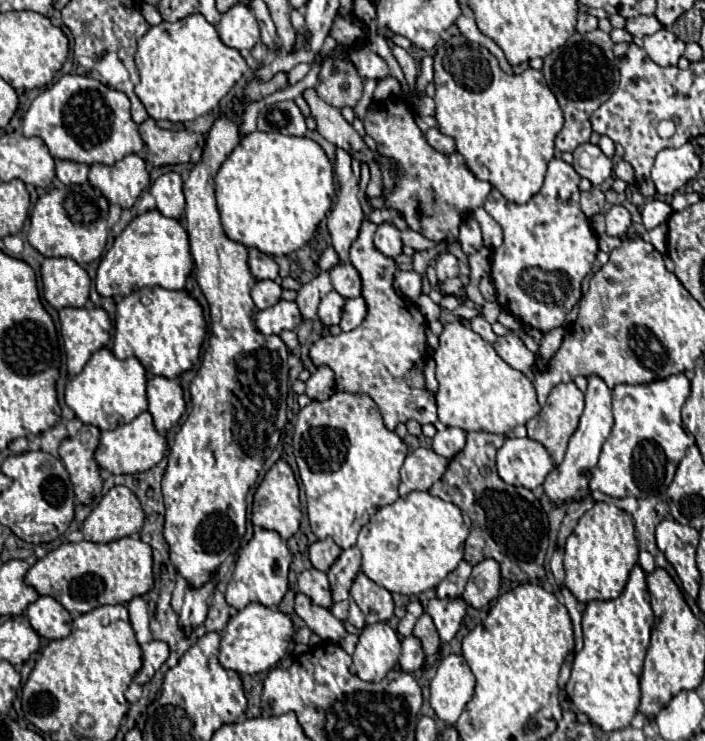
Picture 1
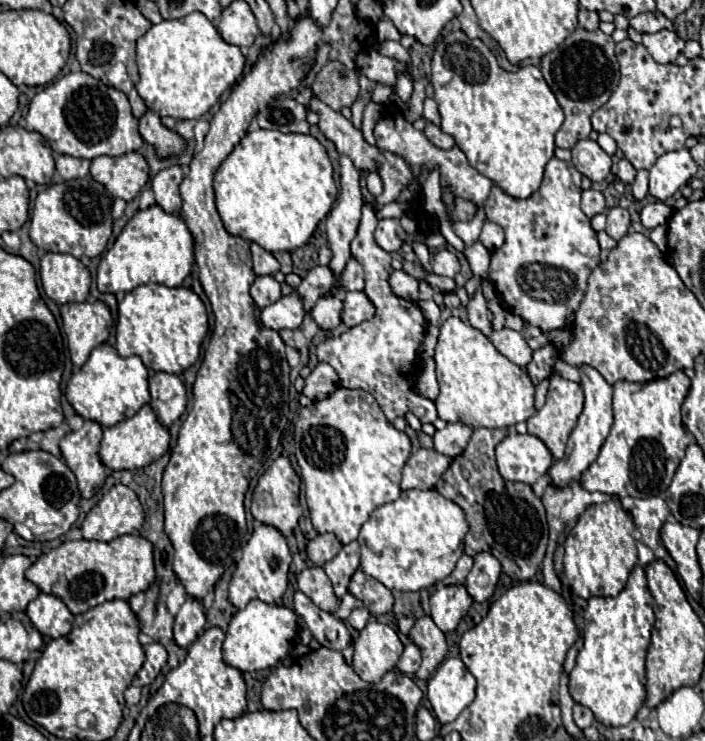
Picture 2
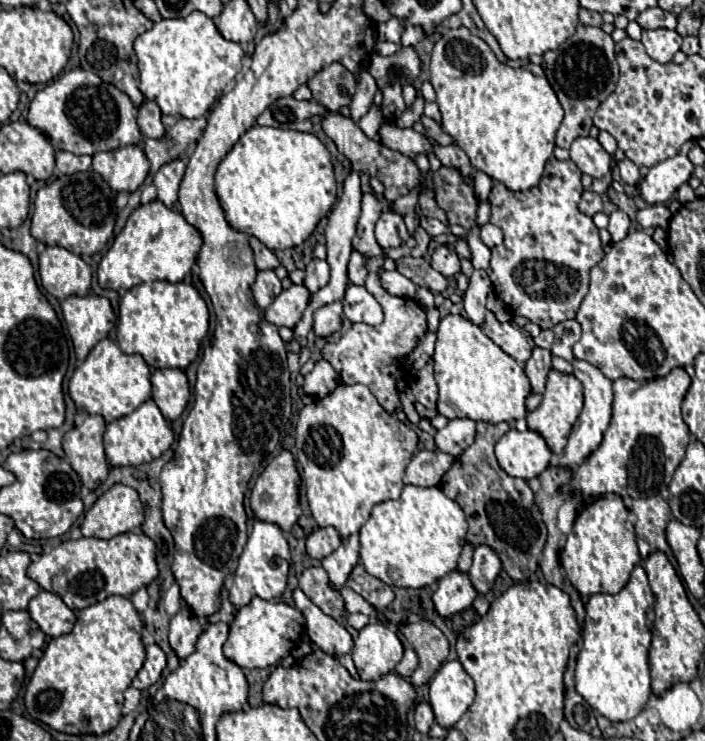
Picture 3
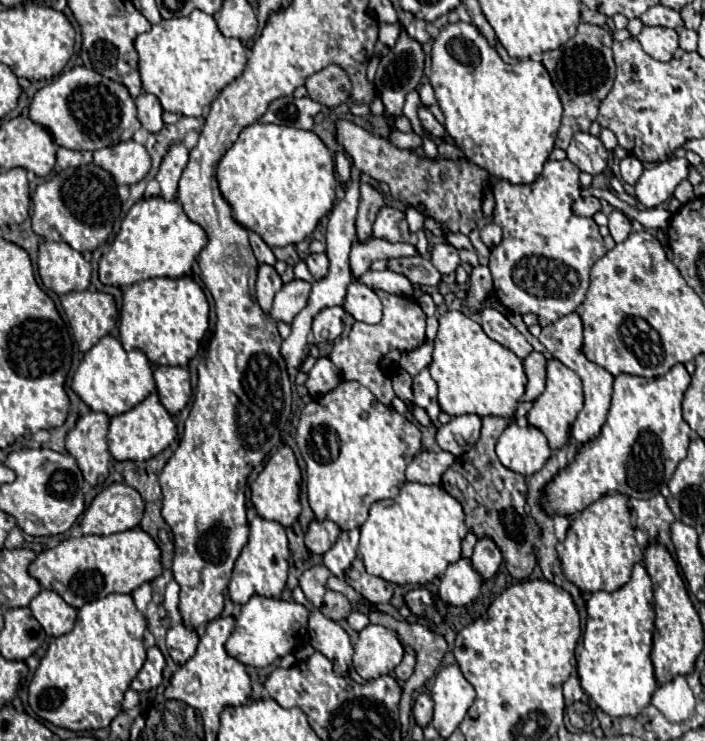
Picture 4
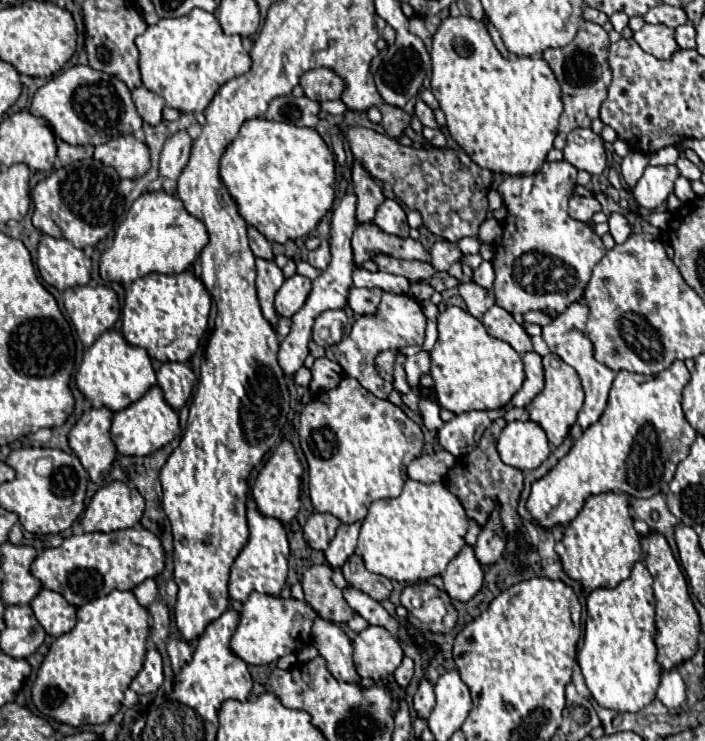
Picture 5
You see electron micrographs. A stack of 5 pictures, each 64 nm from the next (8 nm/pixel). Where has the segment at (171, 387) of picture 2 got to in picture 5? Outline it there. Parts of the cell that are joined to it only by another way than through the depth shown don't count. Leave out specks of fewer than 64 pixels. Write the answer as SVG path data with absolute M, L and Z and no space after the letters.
M166 362L160 366L160 370L156 372L158 378L158 386L164 392L166 402L178 410L182 408L192 392L192 384L194 384L194 372L180 362Z

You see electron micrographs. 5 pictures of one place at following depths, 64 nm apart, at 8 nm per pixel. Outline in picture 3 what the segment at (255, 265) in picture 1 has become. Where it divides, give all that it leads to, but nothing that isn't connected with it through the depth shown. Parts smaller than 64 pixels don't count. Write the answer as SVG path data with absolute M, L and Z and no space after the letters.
M254 236L250 238L250 246L254 250L254 260L256 260L256 268L258 270L276 270L280 266L278 258L274 256L272 250L268 250L260 240L256 240Z

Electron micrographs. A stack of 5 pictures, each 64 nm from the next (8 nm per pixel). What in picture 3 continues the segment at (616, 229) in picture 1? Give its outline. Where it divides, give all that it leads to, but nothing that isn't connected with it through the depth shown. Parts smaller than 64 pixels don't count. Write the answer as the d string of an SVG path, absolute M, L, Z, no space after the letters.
M614 210L610 214L610 222L608 222L608 232L612 236L612 242L620 242L630 230L630 218L626 212L622 210Z

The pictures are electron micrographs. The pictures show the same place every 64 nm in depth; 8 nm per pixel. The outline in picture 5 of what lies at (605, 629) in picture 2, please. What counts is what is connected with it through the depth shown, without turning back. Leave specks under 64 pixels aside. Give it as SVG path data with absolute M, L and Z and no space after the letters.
M636 562L628 580L614 590L598 588L588 596L588 618L584 626L584 646L576 660L594 700L614 712L638 712L648 706L660 684L660 668L654 646L654 594L652 576L642 562Z

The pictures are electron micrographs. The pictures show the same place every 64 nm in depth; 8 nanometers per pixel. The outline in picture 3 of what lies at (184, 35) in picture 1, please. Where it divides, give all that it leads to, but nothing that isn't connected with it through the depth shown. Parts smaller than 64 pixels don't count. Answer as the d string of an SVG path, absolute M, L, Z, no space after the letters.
M192 12L186 18L162 20L152 30L140 34L134 42L140 70L140 92L146 100L160 106L162 114L200 118L204 116L218 96L232 86L242 68L242 48L228 42L216 30L212 18L202 12Z

